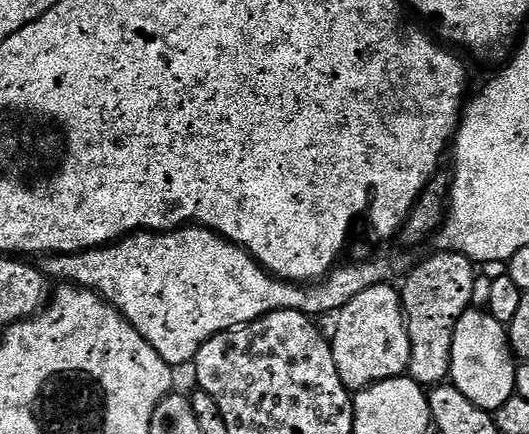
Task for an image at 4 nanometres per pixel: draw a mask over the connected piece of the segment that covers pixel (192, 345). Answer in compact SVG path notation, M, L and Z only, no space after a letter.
M184 226L169 232L132 232L130 236L113 244L104 244L101 248L47 254L42 260L44 276L67 286L90 288L103 297L133 325L137 334L145 338L145 342L149 342L149 346L153 346L153 350L157 350L157 354L161 354L163 361L172 366L190 365L197 350L211 336L253 322L270 312L297 310L312 318L320 318L326 312L337 314L346 304L353 302L357 294L378 284L391 284L395 279L398 281L406 277L417 263L416 257L411 257L407 252L383 252L380 256L371 256L368 260L361 261L360 264L344 263L328 272L318 282L292 282L271 275L249 255L246 248L202 226Z

